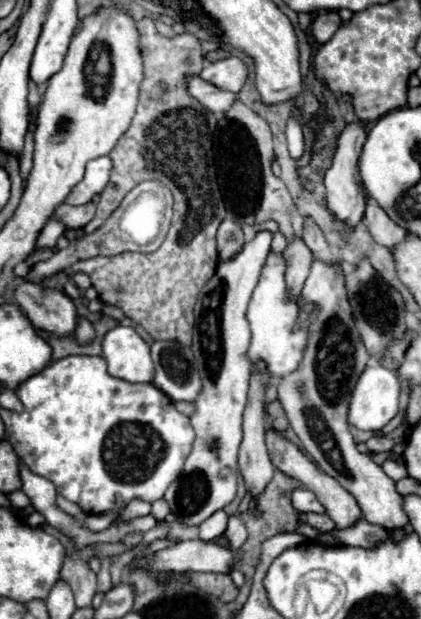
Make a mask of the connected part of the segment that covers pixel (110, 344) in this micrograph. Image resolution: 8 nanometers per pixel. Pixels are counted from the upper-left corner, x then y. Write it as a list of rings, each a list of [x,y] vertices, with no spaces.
[[[116,326],[102,342],[102,356],[108,362],[108,372],[132,384],[150,384],[154,380],[154,362],[150,346],[136,334],[134,328]]]

